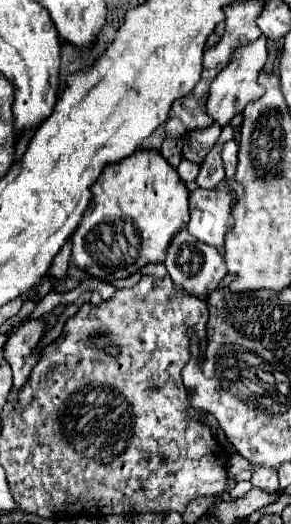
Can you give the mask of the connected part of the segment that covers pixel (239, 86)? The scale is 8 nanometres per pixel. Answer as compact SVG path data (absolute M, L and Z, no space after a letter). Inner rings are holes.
M258 37L256 41L252 43L246 43L246 45L240 45L234 53L232 53L232 59L230 63L224 67L224 71L220 71L220 75L212 81L210 85L210 95L208 95L208 101L206 101L206 109L208 109L208 115L218 123L218 125L228 125L230 119L238 113L244 111L244 107L258 99L264 91L262 87L258 85L256 77L258 73L262 71L264 63L268 59L268 51L266 51L266 37Z

